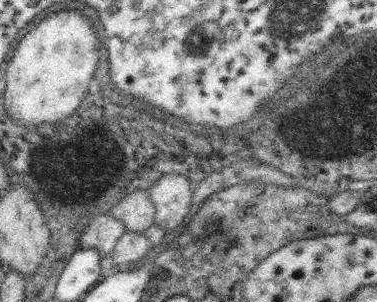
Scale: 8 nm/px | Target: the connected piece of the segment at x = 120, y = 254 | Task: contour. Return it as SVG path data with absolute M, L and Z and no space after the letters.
M123 233L109 255L113 271L125 273L133 267L133 263L141 261L147 255L147 251L151 251L151 243L141 233Z

